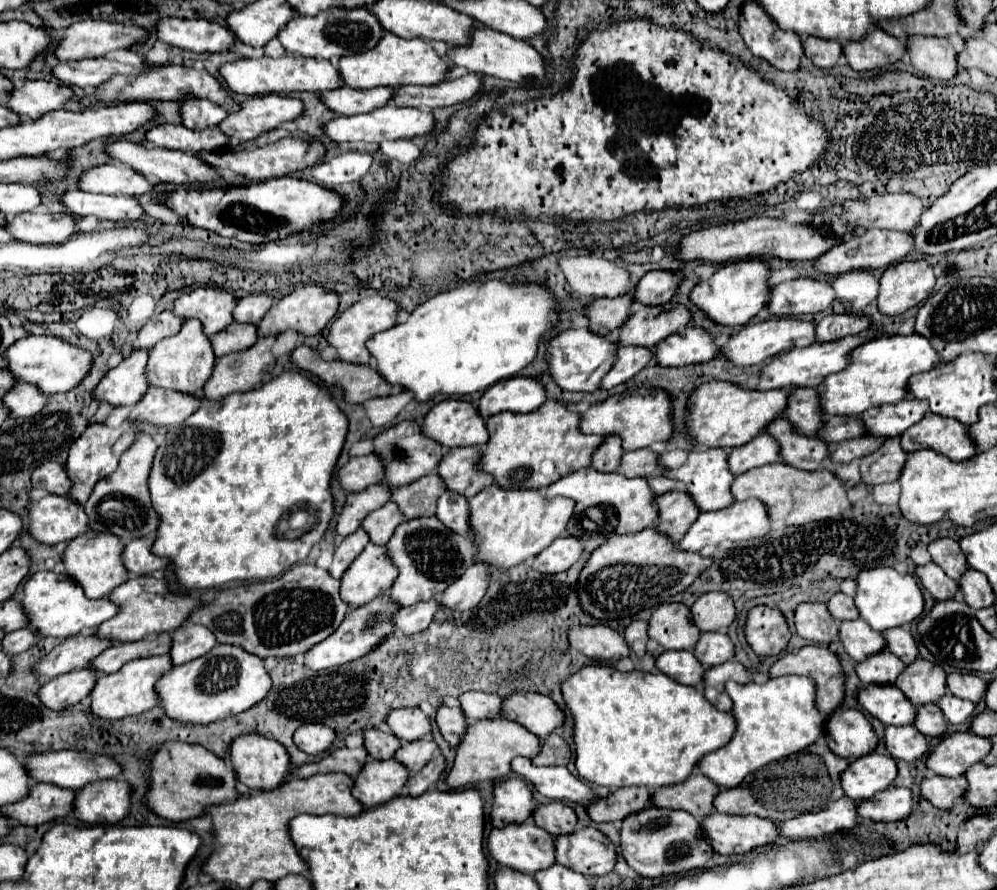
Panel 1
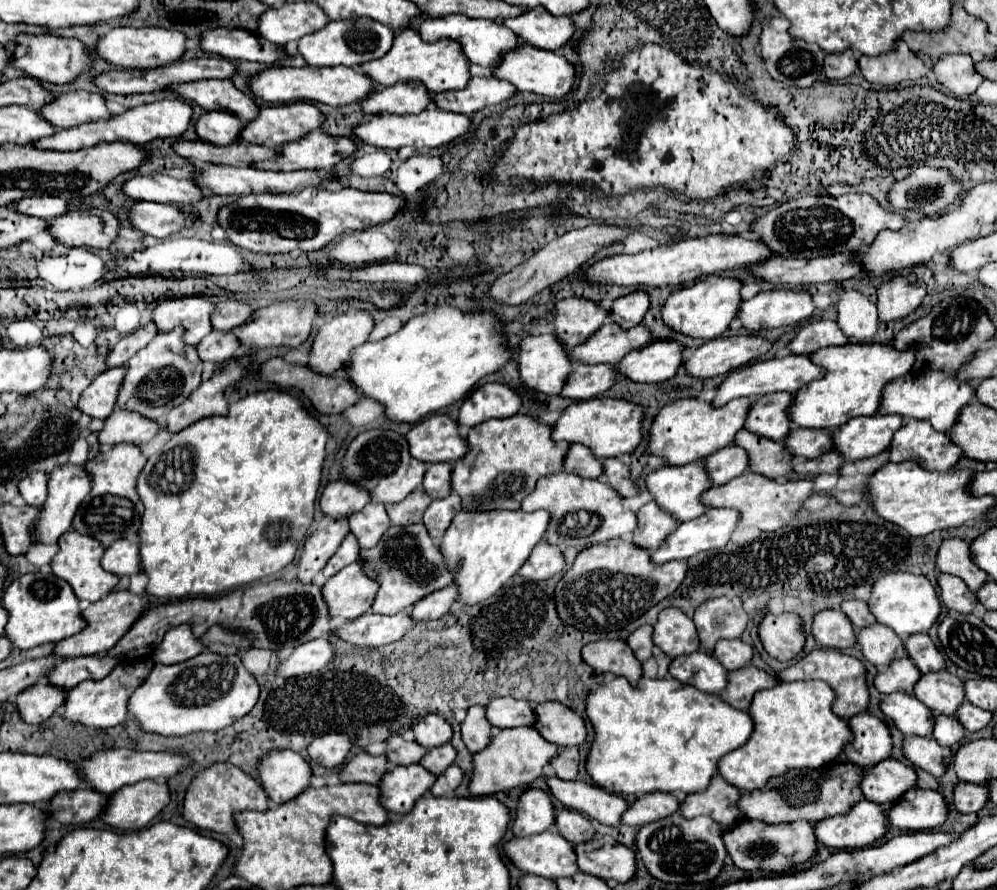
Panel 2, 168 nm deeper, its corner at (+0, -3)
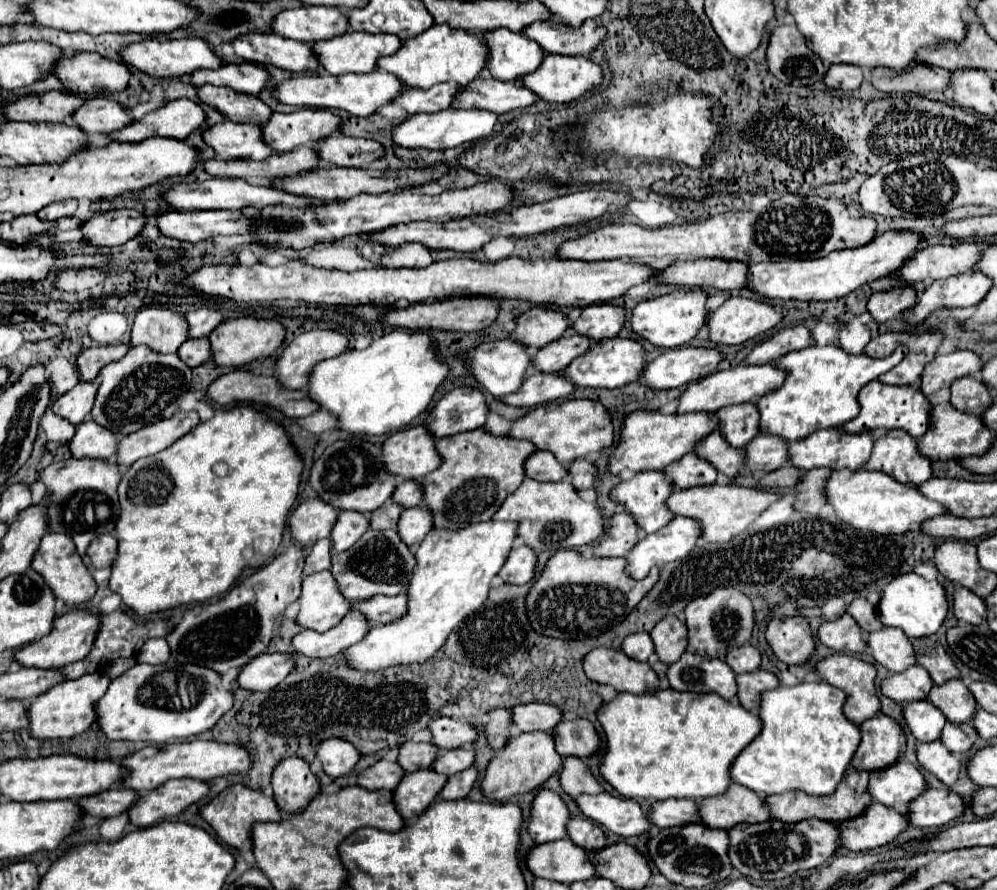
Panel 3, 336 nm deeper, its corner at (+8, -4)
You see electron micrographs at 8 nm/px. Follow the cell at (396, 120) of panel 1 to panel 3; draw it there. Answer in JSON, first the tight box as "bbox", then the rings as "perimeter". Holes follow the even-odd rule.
{"bbox":[392,109,498,149],"perimeter":[[[448,109],[448,111],[440,111],[440,113],[432,113],[432,115],[412,115],[410,119],[400,123],[398,127],[394,127],[392,135],[394,135],[396,145],[404,145],[410,149],[416,149],[416,147],[450,149],[450,147],[458,147],[462,143],[472,143],[476,139],[486,139],[488,135],[492,135],[496,123],[498,123],[498,115],[490,113],[490,111]]]}

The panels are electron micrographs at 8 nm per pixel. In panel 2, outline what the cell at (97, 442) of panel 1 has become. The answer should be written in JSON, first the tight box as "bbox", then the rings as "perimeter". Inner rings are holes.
{"bbox":[36,464,90,544],"perimeter":[[[64,464],[52,470],[48,480],[48,500],[42,506],[40,520],[36,524],[36,540],[42,544],[54,544],[62,534],[68,532],[74,512],[78,510],[78,504],[90,494],[90,472],[84,472],[84,466],[78,464]]]}

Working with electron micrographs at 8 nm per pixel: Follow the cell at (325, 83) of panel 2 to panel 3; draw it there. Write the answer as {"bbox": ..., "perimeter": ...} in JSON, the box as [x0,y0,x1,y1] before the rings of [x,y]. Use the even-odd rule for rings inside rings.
{"bbox":[278,69,404,117],"perimeter":[[[376,69],[372,73],[350,73],[350,75],[342,75],[342,77],[334,77],[334,75],[304,75],[298,79],[288,79],[284,83],[278,85],[278,101],[280,103],[288,103],[288,105],[296,105],[296,107],[320,107],[320,109],[340,109],[340,111],[348,111],[352,115],[360,115],[360,117],[370,117],[374,115],[380,107],[392,103],[396,97],[402,95],[404,83],[386,73],[384,69]]]}

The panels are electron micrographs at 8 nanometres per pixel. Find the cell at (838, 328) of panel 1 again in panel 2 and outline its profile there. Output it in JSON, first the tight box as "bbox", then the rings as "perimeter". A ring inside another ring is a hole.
{"bbox":[790,320,848,354],"perimeter":[[[818,320],[806,324],[790,344],[790,352],[794,354],[812,354],[820,348],[828,346],[844,346],[848,338],[842,334],[834,320]]]}

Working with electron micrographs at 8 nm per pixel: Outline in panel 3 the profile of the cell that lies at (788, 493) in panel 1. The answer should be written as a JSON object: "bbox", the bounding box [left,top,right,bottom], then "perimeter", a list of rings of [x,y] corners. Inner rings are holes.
{"bbox":[666,483,780,543],"perimeter":[[[726,483],[726,485],[702,485],[702,487],[690,487],[690,489],[676,489],[668,499],[666,505],[674,515],[682,515],[682,517],[690,517],[700,521],[702,525],[702,541],[706,543],[726,543],[730,539],[734,539],[738,533],[742,533],[744,529],[748,529],[748,525],[762,513],[766,511],[774,501],[778,501],[780,495],[776,493],[768,493],[762,489],[748,489],[748,487],[740,487],[734,483]]]}

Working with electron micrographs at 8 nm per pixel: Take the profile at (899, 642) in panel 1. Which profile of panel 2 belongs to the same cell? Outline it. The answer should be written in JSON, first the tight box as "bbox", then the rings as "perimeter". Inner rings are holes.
{"bbox":[904,634,946,674],"perimeter":[[[912,634],[906,642],[904,648],[908,652],[908,658],[920,668],[922,674],[934,672],[934,670],[944,670],[946,660],[942,652],[934,646],[928,634]]]}

